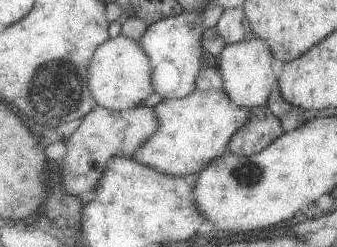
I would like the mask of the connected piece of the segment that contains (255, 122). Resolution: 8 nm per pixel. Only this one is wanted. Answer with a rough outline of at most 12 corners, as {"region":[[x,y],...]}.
{"region":[[269,106],[252,109],[250,123],[229,151],[253,156],[285,133]]}

